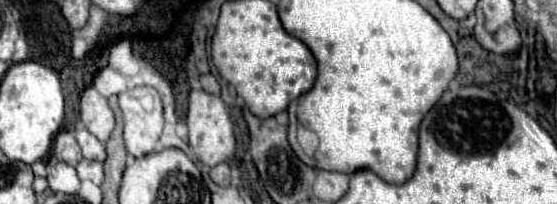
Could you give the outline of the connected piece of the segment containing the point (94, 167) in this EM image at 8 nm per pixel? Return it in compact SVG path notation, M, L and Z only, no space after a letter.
M83 159L79 165L77 165L77 173L79 173L79 179L81 181L93 181L95 185L101 185L103 183L103 163L99 161L89 161L89 159Z

